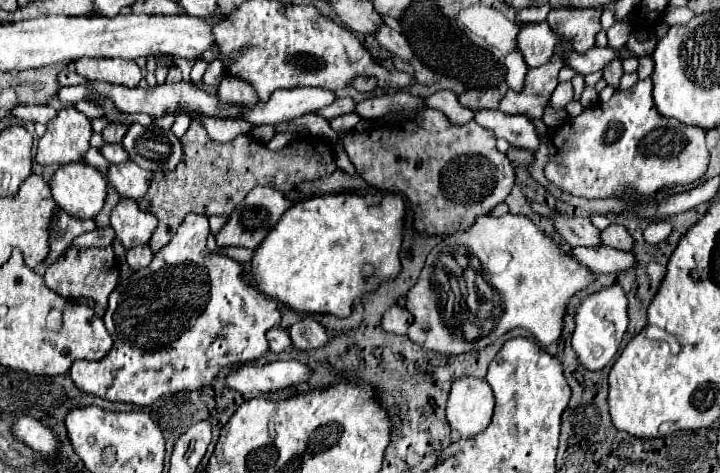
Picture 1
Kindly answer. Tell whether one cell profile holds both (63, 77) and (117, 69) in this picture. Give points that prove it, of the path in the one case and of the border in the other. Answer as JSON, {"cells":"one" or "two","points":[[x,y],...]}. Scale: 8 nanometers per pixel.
{"cells":"two","points":[[72,64],[74,69],[78,72],[78,75],[84,76],[88,81],[91,81],[92,83]]}

